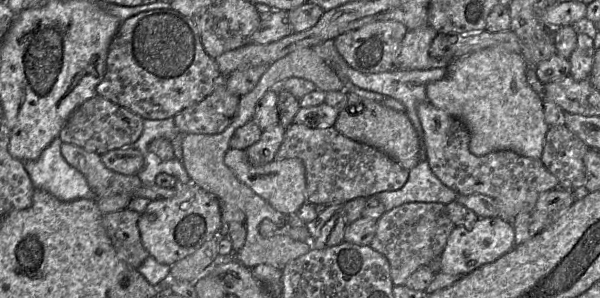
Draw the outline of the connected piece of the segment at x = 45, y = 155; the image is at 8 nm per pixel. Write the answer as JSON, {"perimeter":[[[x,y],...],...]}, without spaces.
{"perimeter":[[[56,137],[38,159],[22,161],[34,187],[65,202],[95,199],[85,177],[61,155],[62,141]]]}

